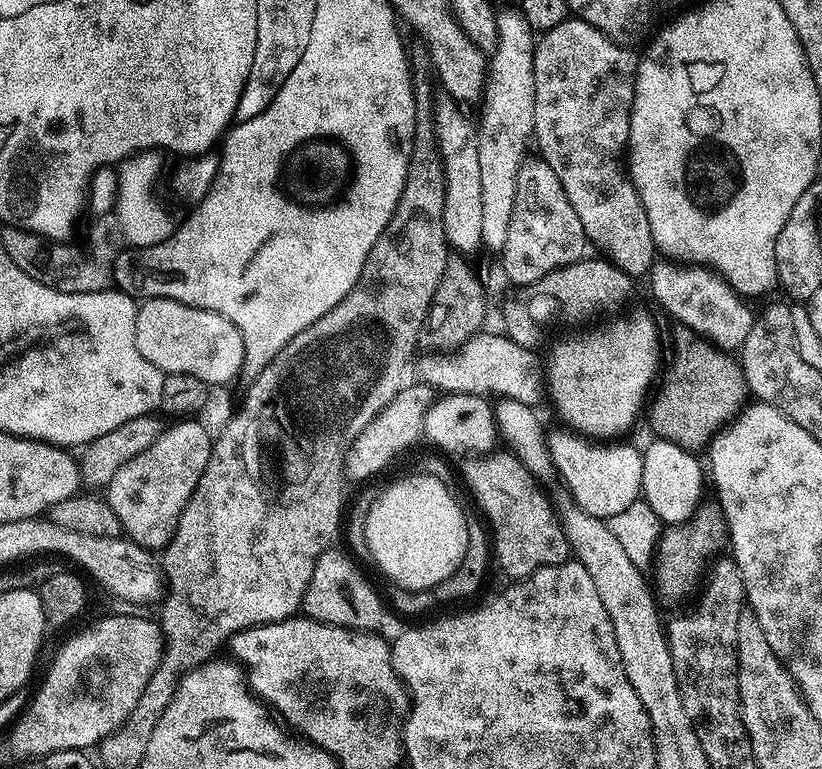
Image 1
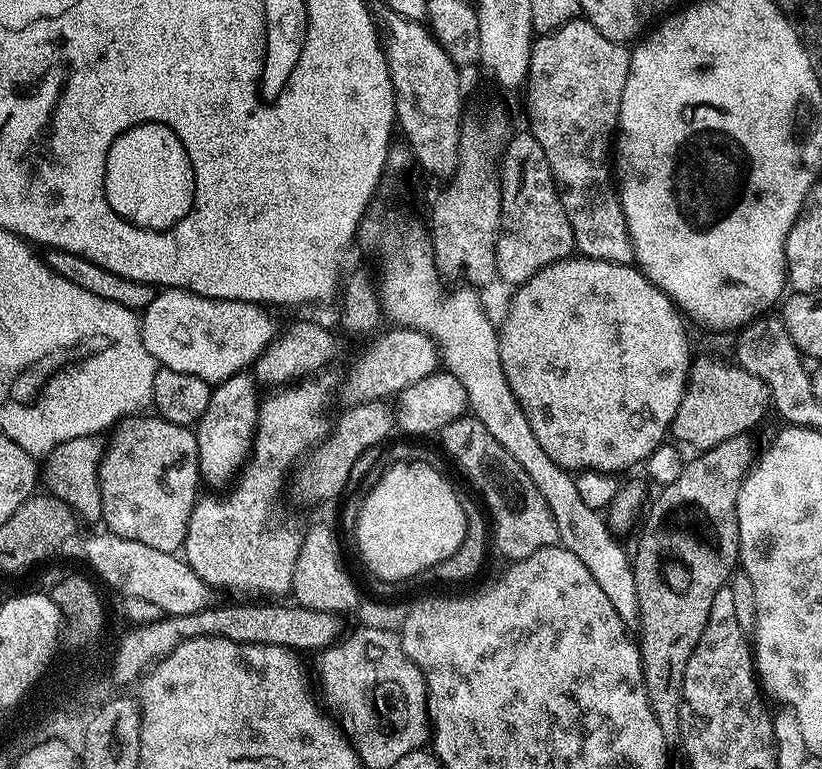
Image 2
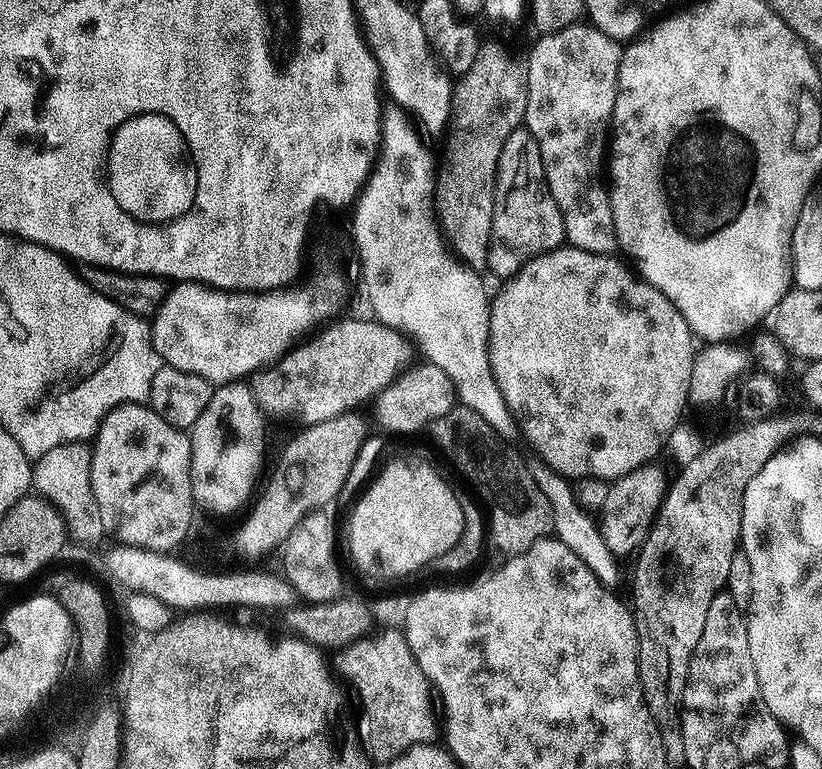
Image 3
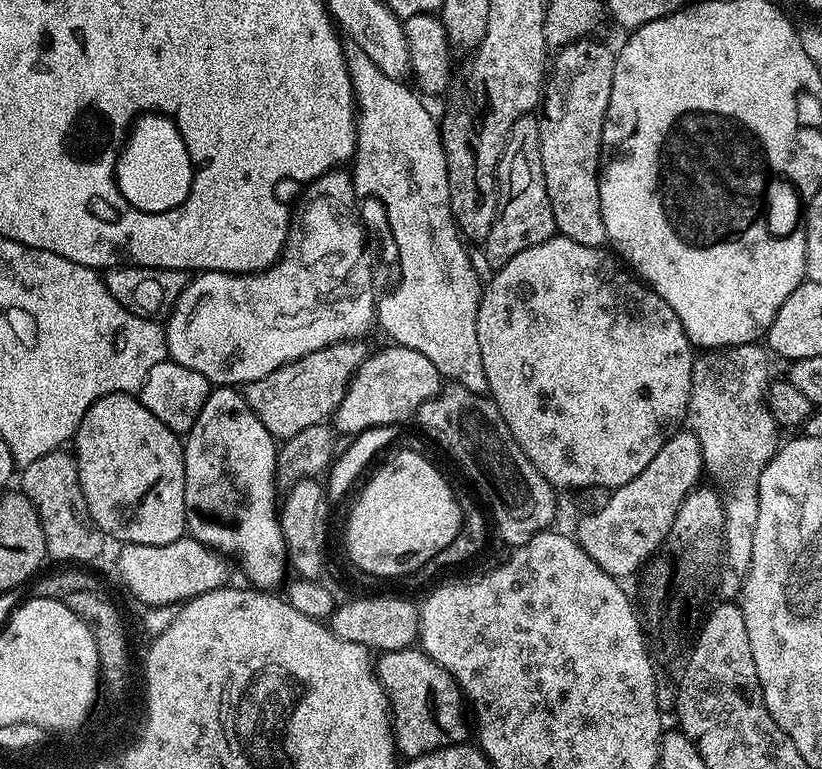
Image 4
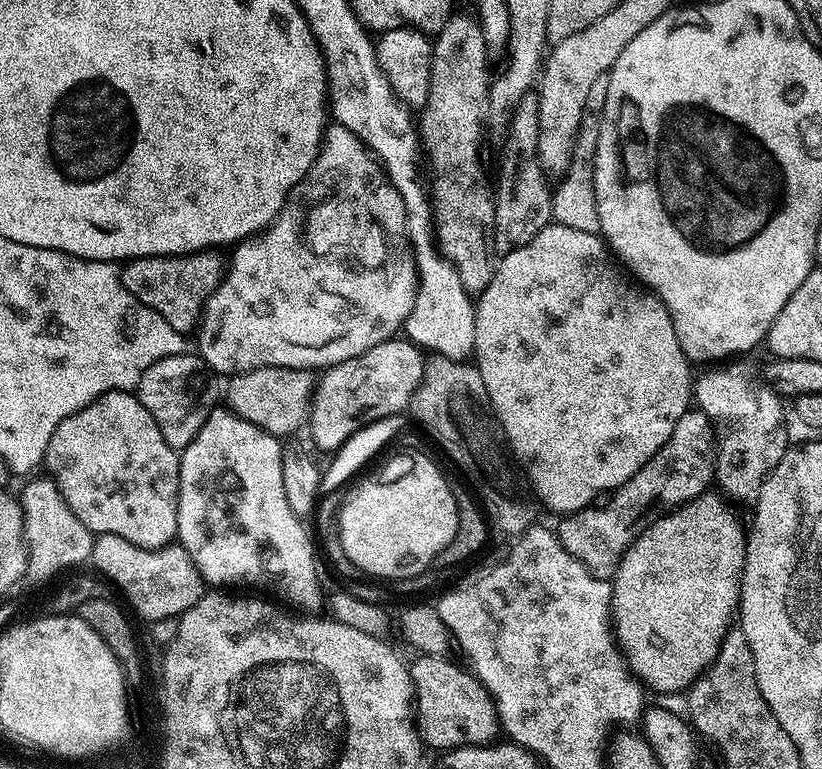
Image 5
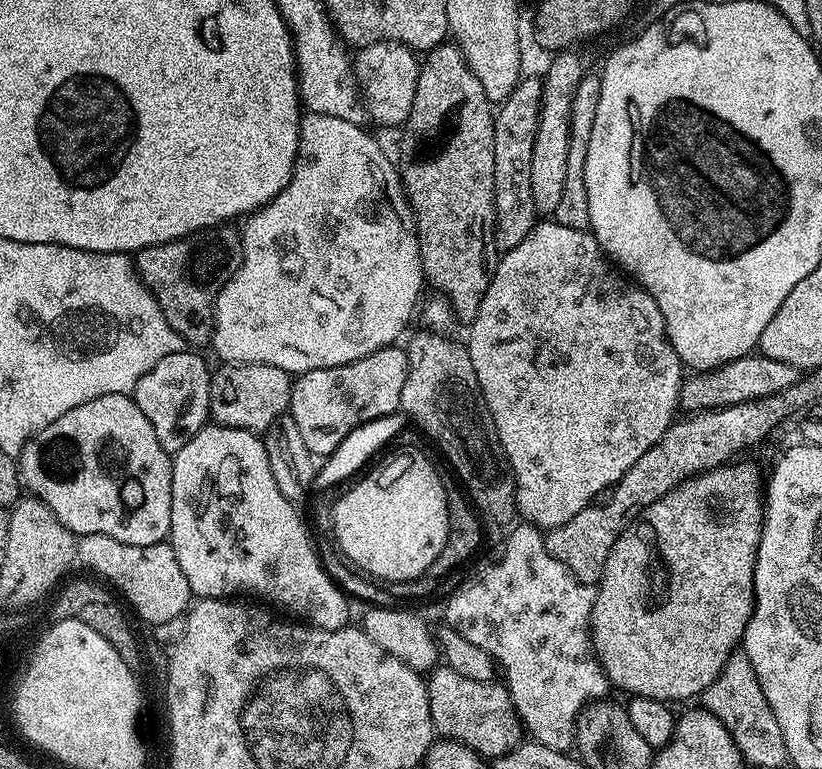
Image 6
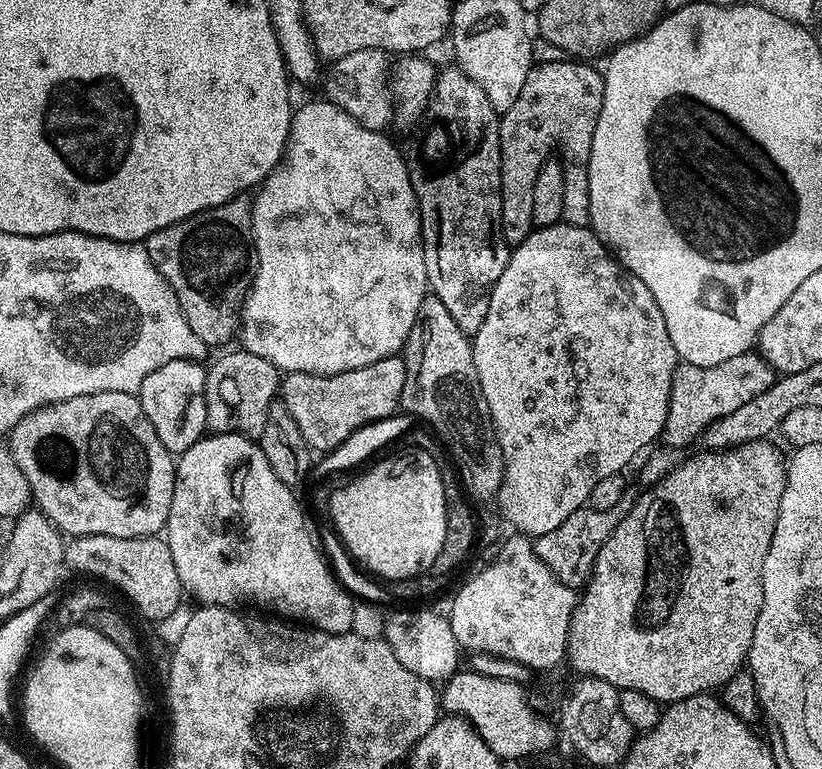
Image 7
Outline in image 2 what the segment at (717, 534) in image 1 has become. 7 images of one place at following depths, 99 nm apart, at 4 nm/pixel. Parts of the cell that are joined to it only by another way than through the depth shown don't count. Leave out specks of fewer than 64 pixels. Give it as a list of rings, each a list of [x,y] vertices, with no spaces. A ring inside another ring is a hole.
[[[735,436],[713,448],[705,448],[691,461],[685,463],[678,478],[659,489],[660,497],[651,504],[643,517],[640,537],[636,540],[636,553],[630,559],[634,570],[634,586],[638,586],[640,606],[639,627],[644,627],[644,637],[639,637],[638,647],[644,661],[644,685],[648,701],[662,726],[664,739],[680,740],[680,705],[684,699],[682,686],[686,674],[686,662],[698,638],[706,630],[706,618],[710,618],[710,606],[714,606],[714,594],[722,590],[732,579],[740,558],[740,531],[738,530],[738,490],[749,465],[748,446],[744,436]]]

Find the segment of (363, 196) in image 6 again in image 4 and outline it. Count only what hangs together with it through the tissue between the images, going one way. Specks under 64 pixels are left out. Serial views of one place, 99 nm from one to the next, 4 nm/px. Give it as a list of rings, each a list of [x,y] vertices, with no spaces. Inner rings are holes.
[[[333,170],[327,172],[324,176],[319,176],[317,180],[311,181],[307,185],[308,188],[304,193],[300,196],[300,201],[297,202],[296,208],[294,204],[294,211],[290,216],[290,223],[288,226],[288,240],[284,243],[284,252],[280,255],[280,259],[276,261],[276,263],[271,264],[265,272],[246,272],[243,274],[237,274],[234,272],[202,272],[196,275],[193,275],[191,279],[189,279],[187,286],[182,290],[182,294],[177,298],[176,305],[172,307],[172,311],[167,313],[166,320],[168,320],[168,324],[166,323],[166,327],[164,328],[164,337],[166,338],[166,342],[168,343],[168,355],[174,362],[178,362],[182,366],[190,366],[190,370],[198,370],[198,374],[202,374],[205,378],[208,379],[209,385],[212,386],[243,386],[245,384],[249,384],[250,382],[254,382],[258,378],[266,378],[266,374],[270,374],[274,370],[278,370],[278,366],[282,366],[283,364],[289,364],[290,362],[294,362],[298,358],[302,358],[306,354],[310,354],[314,350],[322,350],[326,346],[330,346],[331,344],[336,344],[340,340],[358,340],[364,337],[367,337],[367,332],[371,330],[372,324],[377,323],[376,318],[376,301],[378,299],[378,291],[376,292],[376,288],[372,285],[372,256],[368,253],[368,240],[364,237],[364,228],[360,225],[360,220],[356,217],[356,203],[358,203],[358,197],[356,194],[356,189],[352,186],[352,177],[349,175],[347,171],[344,170]]]

